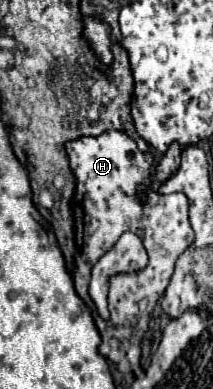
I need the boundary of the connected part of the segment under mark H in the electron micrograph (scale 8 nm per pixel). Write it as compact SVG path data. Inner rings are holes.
M110 130L100 136L84 136L72 142L66 142L66 152L70 158L70 168L76 178L76 190L70 200L72 216L74 216L74 232L76 232L76 256L74 256L74 286L78 296L86 302L86 306L96 312L92 298L88 296L90 270L108 250L116 244L116 240L126 232L136 232L146 246L148 266L138 272L122 272L110 278L108 290L108 310L110 318L100 320L94 314L98 324L102 344L100 354L116 364L120 372L132 372L132 364L128 360L128 350L138 344L140 336L148 330L150 314L164 294L170 276L174 272L176 258L194 242L194 230L188 222L188 198L182 192L176 194L158 194L152 190L152 154L140 152L136 142L120 130ZM140 194L146 194L146 200L140 200Z

